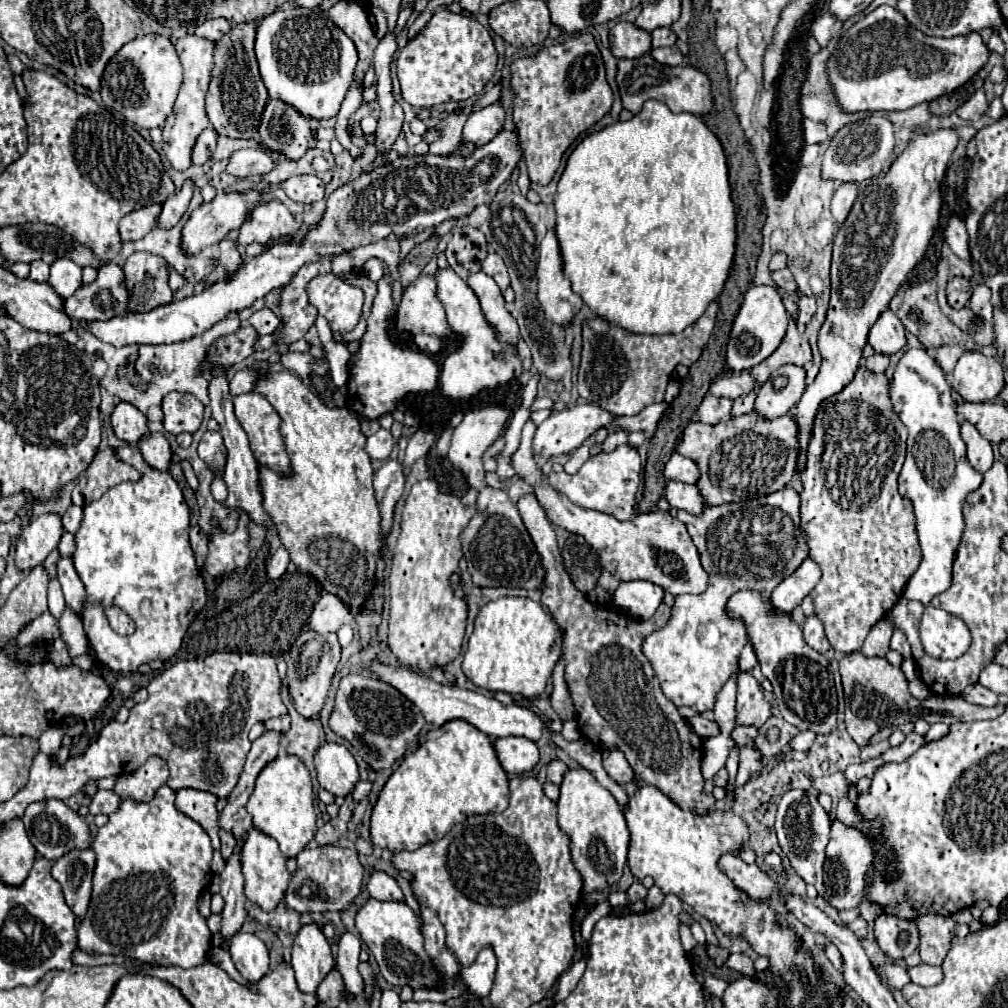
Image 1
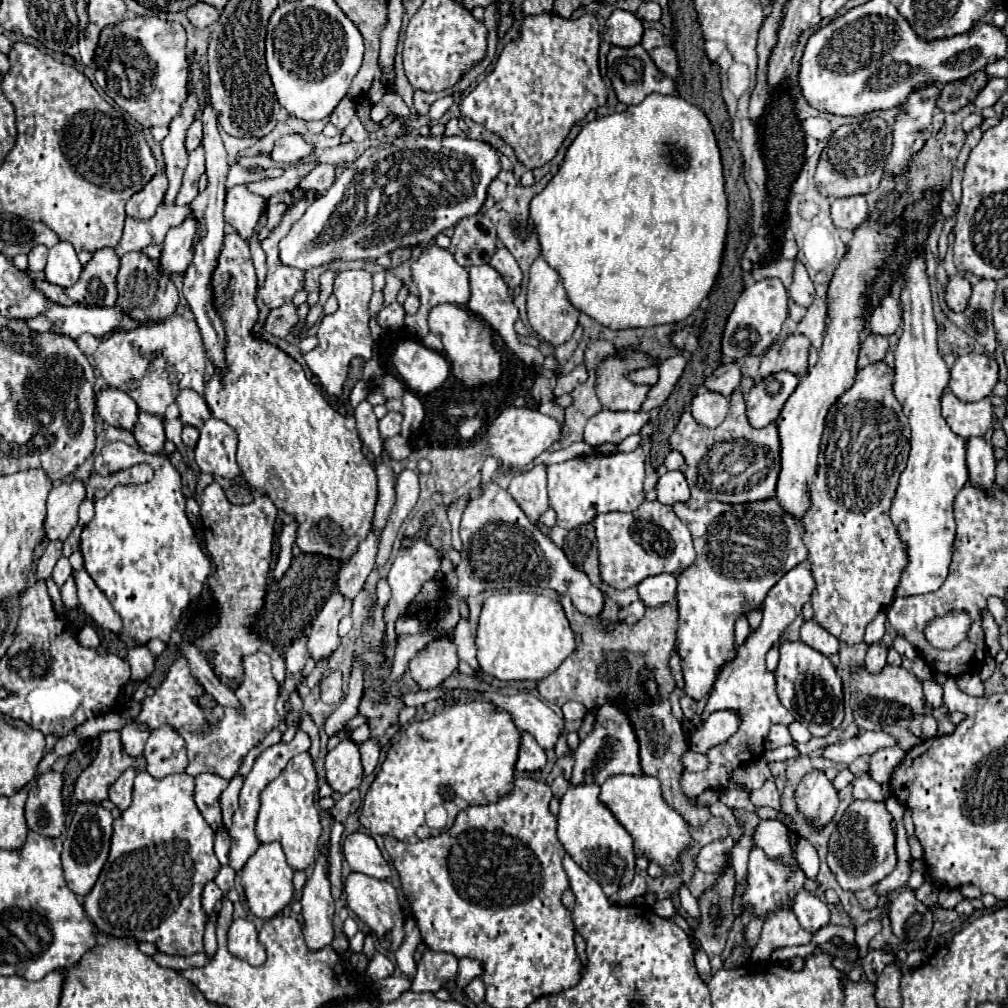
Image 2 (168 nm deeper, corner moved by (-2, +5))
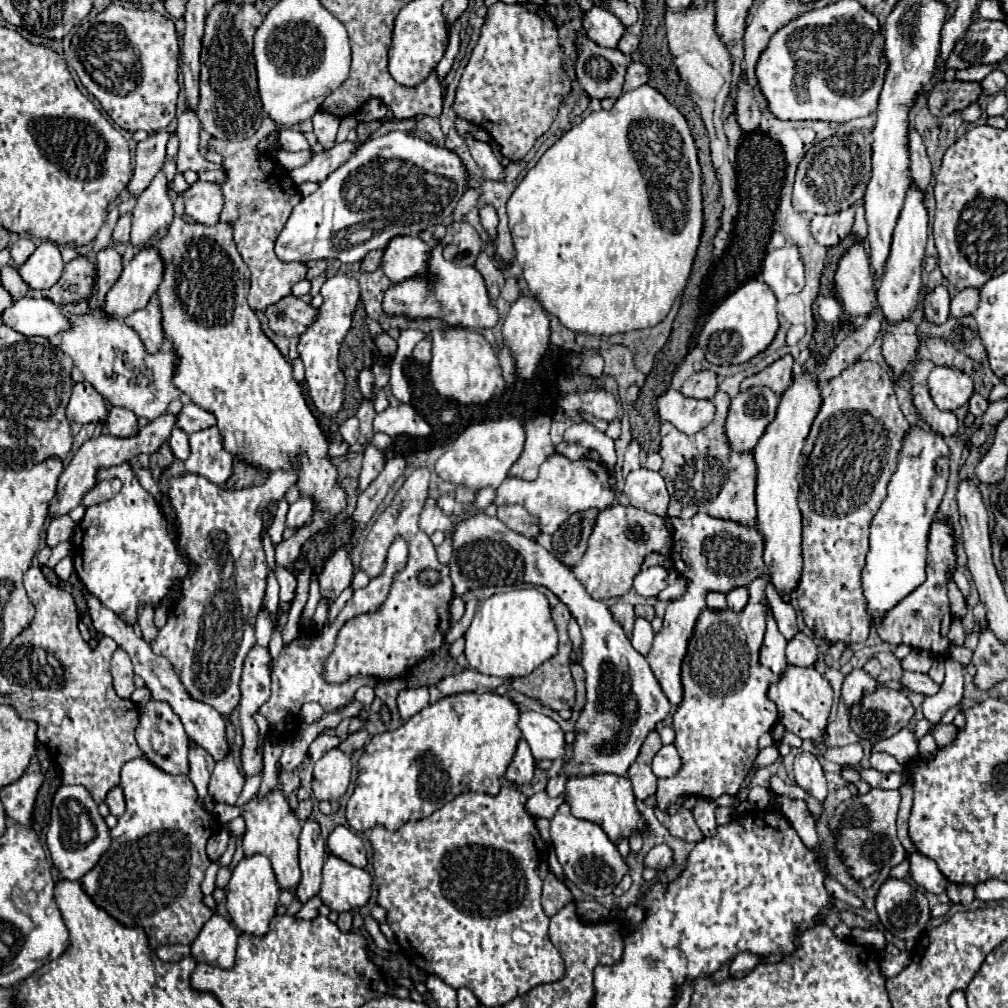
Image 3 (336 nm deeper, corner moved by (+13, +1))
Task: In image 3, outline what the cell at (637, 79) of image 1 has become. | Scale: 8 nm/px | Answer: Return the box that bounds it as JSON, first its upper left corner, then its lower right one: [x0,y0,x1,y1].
[577,36,629,100]

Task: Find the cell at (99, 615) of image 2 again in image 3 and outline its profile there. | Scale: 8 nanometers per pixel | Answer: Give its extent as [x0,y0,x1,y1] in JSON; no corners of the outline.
[85,592,227,760]

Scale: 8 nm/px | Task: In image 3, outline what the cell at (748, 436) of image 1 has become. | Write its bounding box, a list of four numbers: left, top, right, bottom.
[659,392,757,526]

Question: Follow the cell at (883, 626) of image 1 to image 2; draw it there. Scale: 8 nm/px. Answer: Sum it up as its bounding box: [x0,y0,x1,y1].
[864,642,888,674]

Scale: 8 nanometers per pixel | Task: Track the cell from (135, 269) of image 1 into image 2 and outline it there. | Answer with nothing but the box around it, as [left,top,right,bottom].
[116,252,178,322]

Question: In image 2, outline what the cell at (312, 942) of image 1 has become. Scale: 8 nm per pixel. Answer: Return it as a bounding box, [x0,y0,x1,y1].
[302,850,334,950]

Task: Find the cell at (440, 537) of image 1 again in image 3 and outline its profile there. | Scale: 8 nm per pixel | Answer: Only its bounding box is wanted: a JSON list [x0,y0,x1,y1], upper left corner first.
[397,686,429,720]

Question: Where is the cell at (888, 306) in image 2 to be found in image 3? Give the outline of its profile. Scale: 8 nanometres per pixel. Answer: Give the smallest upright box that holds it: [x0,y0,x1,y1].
[835,242,877,320]

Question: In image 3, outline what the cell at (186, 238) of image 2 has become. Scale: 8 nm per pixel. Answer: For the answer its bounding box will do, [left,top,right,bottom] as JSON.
[103,246,165,318]

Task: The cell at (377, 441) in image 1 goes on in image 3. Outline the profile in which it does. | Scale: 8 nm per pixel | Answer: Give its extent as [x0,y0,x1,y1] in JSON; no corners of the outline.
[373,404,431,436]

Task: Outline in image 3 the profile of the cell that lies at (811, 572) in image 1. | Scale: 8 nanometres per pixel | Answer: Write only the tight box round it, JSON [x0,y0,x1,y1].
[657,576,779,810]

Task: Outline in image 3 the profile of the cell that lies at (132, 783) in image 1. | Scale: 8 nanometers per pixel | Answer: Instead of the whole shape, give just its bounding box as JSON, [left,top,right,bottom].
[135,700,189,774]

